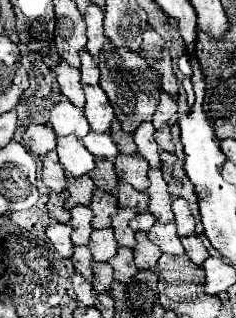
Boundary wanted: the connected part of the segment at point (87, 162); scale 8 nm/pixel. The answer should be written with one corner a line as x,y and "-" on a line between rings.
73,135
57,139
57,155
69,177
83,177
95,169
95,157
83,147
83,141
73,139

